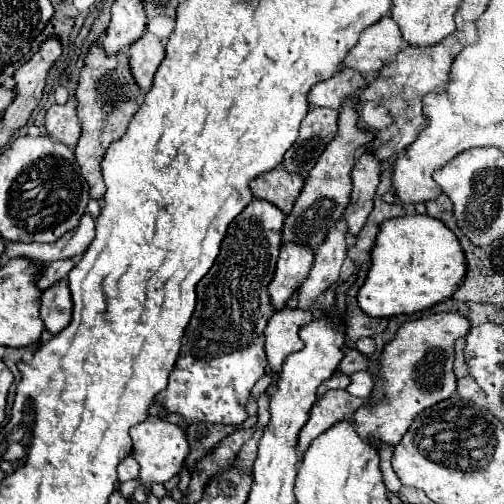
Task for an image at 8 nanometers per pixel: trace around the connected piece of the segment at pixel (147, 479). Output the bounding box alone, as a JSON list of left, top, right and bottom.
[129,418,189,484]

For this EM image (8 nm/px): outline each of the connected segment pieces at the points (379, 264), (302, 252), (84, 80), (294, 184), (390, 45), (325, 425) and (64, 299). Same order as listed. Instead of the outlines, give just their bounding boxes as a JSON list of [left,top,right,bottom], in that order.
[[359,214,467,316],[269,242,315,310],[75,42,143,200],[249,168,303,214],[341,16,405,76],[297,390,363,454],[41,280,73,334]]

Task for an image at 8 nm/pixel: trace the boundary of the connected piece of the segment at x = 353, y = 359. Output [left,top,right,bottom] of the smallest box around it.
[337,348,369,376]

